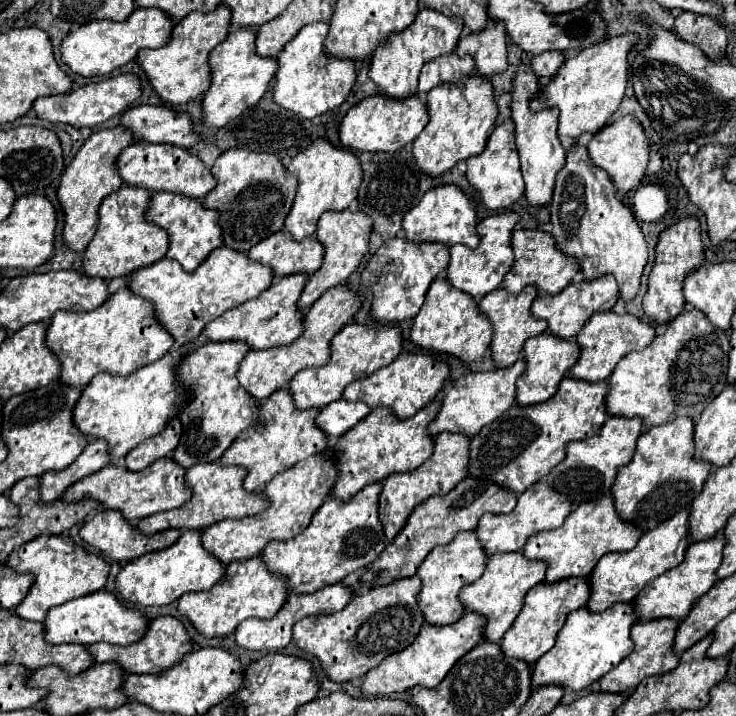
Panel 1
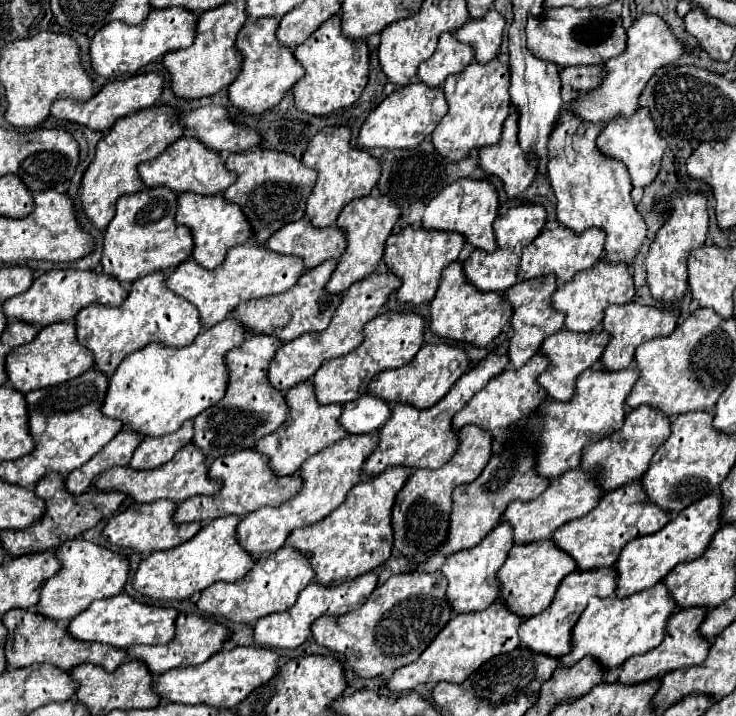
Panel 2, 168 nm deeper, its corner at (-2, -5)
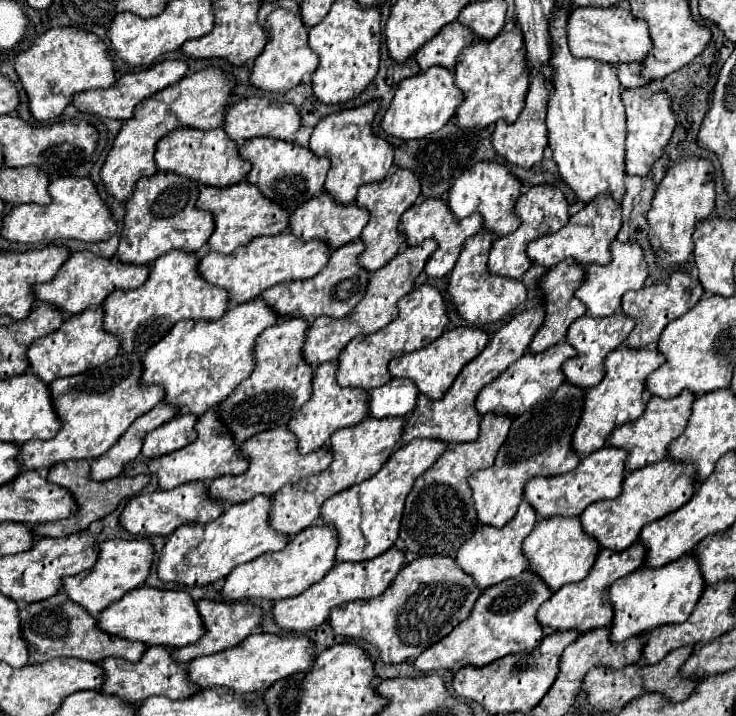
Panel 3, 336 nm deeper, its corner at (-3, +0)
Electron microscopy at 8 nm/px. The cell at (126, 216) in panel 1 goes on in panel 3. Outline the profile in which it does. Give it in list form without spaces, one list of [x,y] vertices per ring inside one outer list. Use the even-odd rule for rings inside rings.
[[[160,171],[152,177],[140,179],[130,199],[126,201],[124,229],[116,257],[122,263],[150,265],[160,255],[166,255],[170,251],[198,253],[200,247],[204,247],[204,241],[208,241],[208,233],[212,233],[212,217],[196,209],[196,193],[196,181],[170,171]]]

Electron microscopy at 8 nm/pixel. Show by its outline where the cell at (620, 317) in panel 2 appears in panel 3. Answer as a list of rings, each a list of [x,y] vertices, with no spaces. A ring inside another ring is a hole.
[[[672,273],[662,283],[652,283],[652,285],[642,287],[640,291],[628,291],[628,293],[624,293],[624,297],[622,297],[622,313],[636,321],[636,327],[626,337],[624,345],[628,349],[650,347],[652,343],[658,341],[660,333],[664,331],[664,327],[670,321],[682,317],[686,311],[690,311],[698,303],[700,295],[702,295],[700,283],[694,281],[694,279],[690,279],[688,273]]]

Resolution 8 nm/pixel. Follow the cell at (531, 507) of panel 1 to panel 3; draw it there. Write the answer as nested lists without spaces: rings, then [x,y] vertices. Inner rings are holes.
[[[602,447],[596,453],[584,457],[576,469],[556,475],[556,477],[536,477],[524,487],[524,499],[534,507],[540,519],[550,519],[556,515],[578,517],[588,505],[600,499],[614,499],[620,495],[624,479],[624,459],[626,453],[614,447]]]

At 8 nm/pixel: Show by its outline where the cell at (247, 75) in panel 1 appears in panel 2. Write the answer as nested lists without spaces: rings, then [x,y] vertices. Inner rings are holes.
[[[259,18],[249,20],[239,32],[237,48],[243,52],[243,70],[239,78],[229,86],[229,98],[247,114],[263,114],[265,110],[277,106],[281,98],[293,88],[293,84],[305,74],[303,66],[295,60],[293,50],[287,46],[279,46],[277,28],[279,20]]]

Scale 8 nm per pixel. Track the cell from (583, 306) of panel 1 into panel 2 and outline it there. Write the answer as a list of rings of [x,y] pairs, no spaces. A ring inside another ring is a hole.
[[[599,260],[593,268],[579,272],[571,282],[559,286],[553,294],[553,308],[567,314],[565,326],[573,332],[591,332],[593,328],[601,328],[603,312],[611,304],[627,304],[635,296],[633,274],[627,266],[607,266],[607,262]]]

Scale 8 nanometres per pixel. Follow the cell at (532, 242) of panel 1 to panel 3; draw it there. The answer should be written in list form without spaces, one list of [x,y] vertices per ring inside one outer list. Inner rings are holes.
[[[596,197],[596,201],[588,203],[582,211],[572,215],[568,225],[564,225],[560,231],[532,241],[526,251],[528,259],[534,265],[542,265],[542,267],[554,267],[556,263],[568,257],[572,257],[576,265],[590,265],[590,263],[606,265],[610,261],[610,253],[608,253],[610,243],[616,239],[616,233],[620,231],[620,221],[622,221],[620,205],[612,203],[610,197]]]

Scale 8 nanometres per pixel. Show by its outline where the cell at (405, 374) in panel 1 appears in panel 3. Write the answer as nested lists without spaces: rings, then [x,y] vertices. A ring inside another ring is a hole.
[[[456,327],[456,329],[450,329],[450,331],[442,333],[438,339],[434,339],[432,343],[428,343],[420,351],[412,351],[412,353],[406,353],[402,357],[394,357],[388,365],[388,371],[390,371],[392,377],[410,379],[418,387],[418,391],[422,395],[426,395],[428,399],[442,399],[444,393],[454,383],[460,369],[466,363],[470,363],[484,349],[486,341],[488,341],[488,335],[482,329]]]

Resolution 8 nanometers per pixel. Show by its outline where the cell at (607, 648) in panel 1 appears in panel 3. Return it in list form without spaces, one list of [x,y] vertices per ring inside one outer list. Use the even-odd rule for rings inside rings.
[[[684,555],[680,561],[674,561],[674,565],[664,565],[664,569],[636,569],[634,573],[612,583],[608,589],[608,601],[614,613],[610,623],[610,641],[622,643],[658,627],[686,621],[702,591],[704,581],[692,555]]]

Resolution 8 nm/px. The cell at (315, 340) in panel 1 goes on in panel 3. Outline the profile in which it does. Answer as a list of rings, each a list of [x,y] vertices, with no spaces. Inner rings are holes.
[[[424,241],[422,245],[406,247],[390,263],[386,263],[382,269],[372,273],[372,277],[366,285],[364,297],[346,317],[342,317],[342,319],[318,317],[306,331],[306,339],[304,339],[304,347],[302,347],[304,361],[314,367],[322,365],[324,361],[336,361],[338,353],[344,349],[344,345],[348,341],[352,341],[358,335],[376,333],[378,329],[386,327],[392,321],[392,317],[396,317],[396,301],[414,289],[414,281],[422,273],[424,261],[432,255],[434,249],[436,249],[436,241]]]

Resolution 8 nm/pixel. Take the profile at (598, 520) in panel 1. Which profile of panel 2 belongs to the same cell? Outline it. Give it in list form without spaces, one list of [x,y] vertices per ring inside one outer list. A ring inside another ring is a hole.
[[[635,480],[627,486],[607,492],[597,508],[593,508],[583,518],[563,524],[559,530],[555,530],[551,538],[559,548],[563,548],[569,556],[573,556],[575,562],[579,562],[577,564],[579,570],[595,570],[595,568],[613,566],[627,542],[661,530],[669,520],[671,520],[671,514],[651,504],[647,494],[643,494],[641,480]]]

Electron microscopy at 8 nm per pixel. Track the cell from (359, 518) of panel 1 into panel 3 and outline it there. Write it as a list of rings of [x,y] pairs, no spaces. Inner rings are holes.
[[[416,439],[408,445],[402,445],[388,457],[388,461],[376,475],[350,487],[348,491],[330,497],[320,507],[320,521],[324,525],[332,525],[338,537],[338,563],[368,561],[386,553],[394,545],[394,541],[398,539],[404,501],[412,489],[414,479],[420,477],[444,453],[444,449],[444,443],[432,439]]]

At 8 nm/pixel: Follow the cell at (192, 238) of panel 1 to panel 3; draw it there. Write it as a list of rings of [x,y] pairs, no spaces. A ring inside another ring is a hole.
[[[244,181],[236,183],[232,187],[224,187],[224,189],[200,187],[196,207],[212,213],[214,231],[208,239],[208,249],[214,253],[222,253],[222,255],[230,255],[236,247],[248,245],[248,241],[252,241],[252,237],[278,235],[278,233],[286,231],[288,215],[290,215],[290,213],[284,213],[284,209],[272,205],[272,201],[264,201],[264,197],[260,197],[260,191]]]

